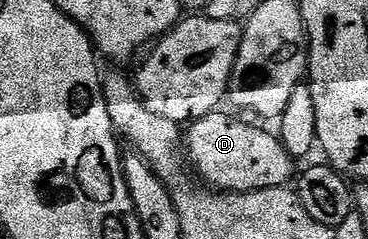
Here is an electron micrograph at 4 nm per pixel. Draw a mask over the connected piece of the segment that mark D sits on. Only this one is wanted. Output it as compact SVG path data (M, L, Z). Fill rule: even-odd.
M221 110L212 112L188 125L183 136L183 152L192 171L210 189L219 192L286 187L295 176L295 158L283 146L280 135L273 133L272 136L265 128L256 128L245 120L236 120L223 113Z

